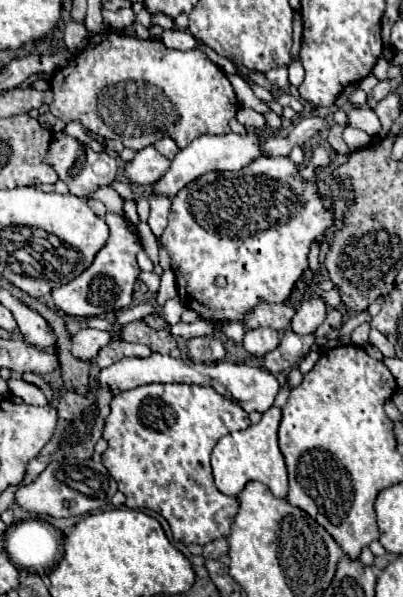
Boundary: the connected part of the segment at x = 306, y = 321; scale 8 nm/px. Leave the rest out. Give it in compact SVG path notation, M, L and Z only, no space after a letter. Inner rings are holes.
M322 298L304 300L292 320L292 330L296 334L314 334L316 328L326 318L326 304Z

